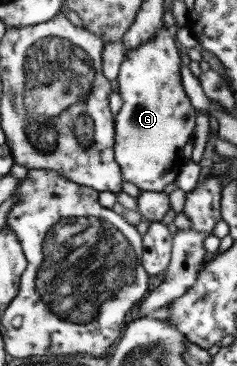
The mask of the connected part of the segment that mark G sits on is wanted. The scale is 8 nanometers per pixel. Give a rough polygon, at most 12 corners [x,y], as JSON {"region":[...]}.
{"region":[[174,31],[127,52],[116,160],[162,192],[195,113]]}

